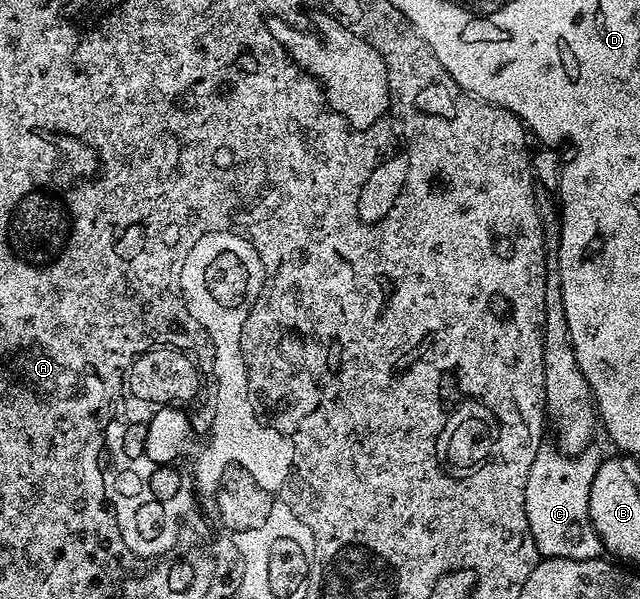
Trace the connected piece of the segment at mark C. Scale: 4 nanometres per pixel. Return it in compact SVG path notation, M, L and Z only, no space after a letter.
M551 445L540 447L533 465L529 465L529 481L525 481L525 517L540 556L548 559L597 559L604 554L601 537L593 529L589 517L589 489L601 455L588 449L580 455L564 455Z

